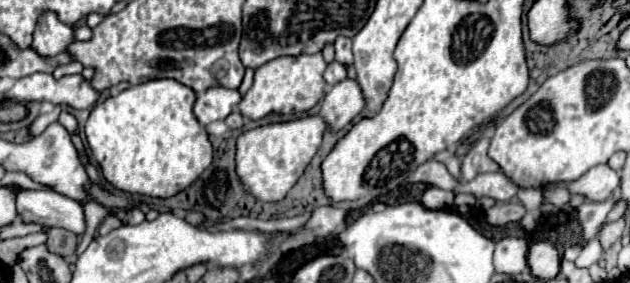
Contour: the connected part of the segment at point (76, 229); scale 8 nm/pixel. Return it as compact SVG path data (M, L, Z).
M21 189L17 193L17 211L27 223L63 227L75 235L85 233L85 215L81 203L69 197L61 197L57 191Z

